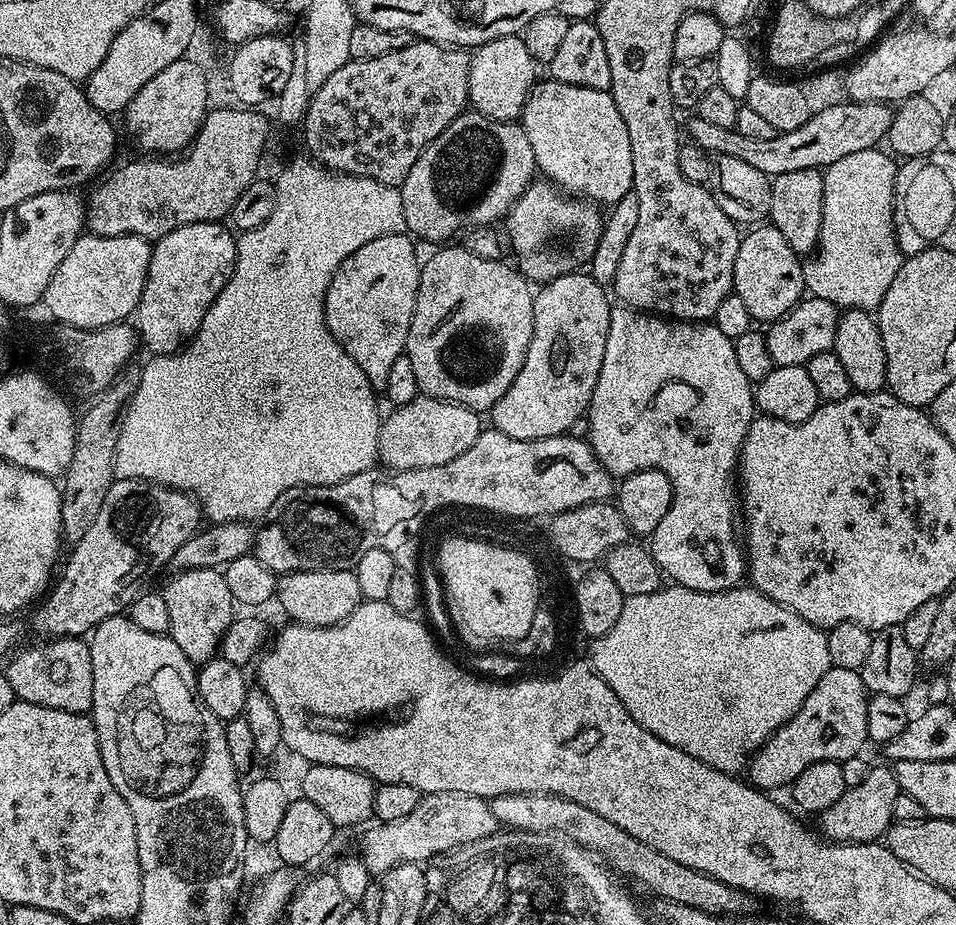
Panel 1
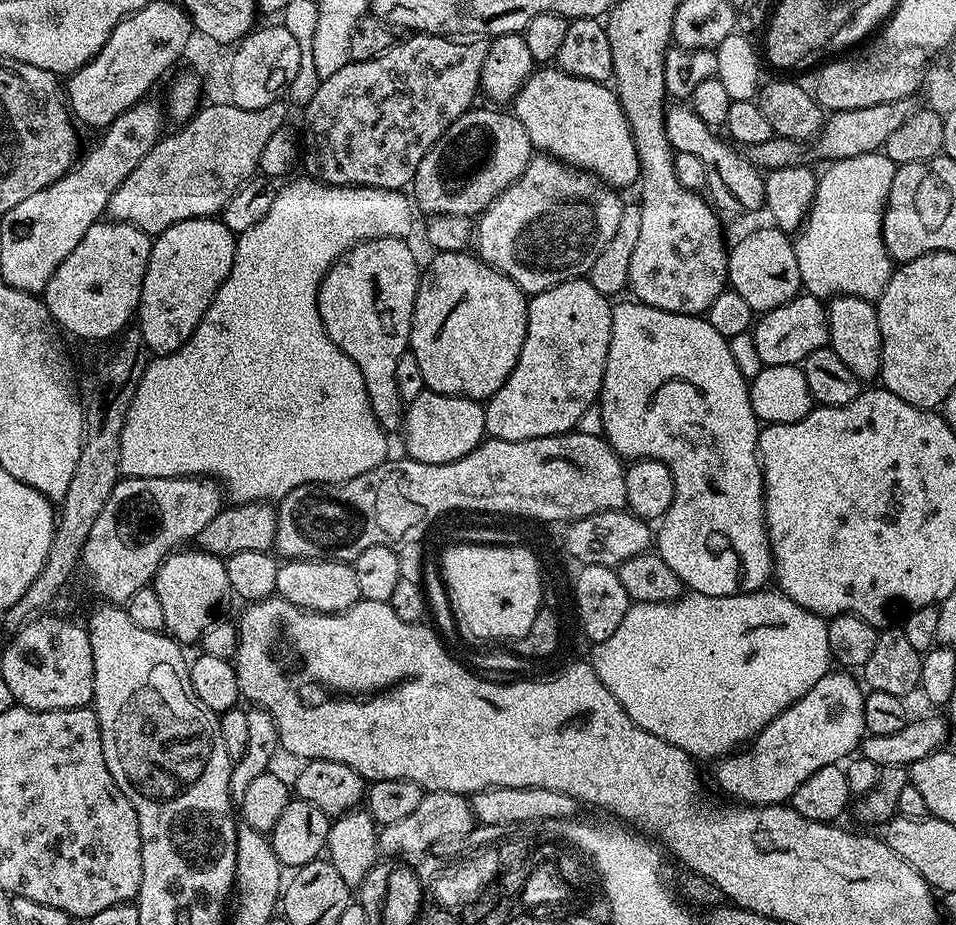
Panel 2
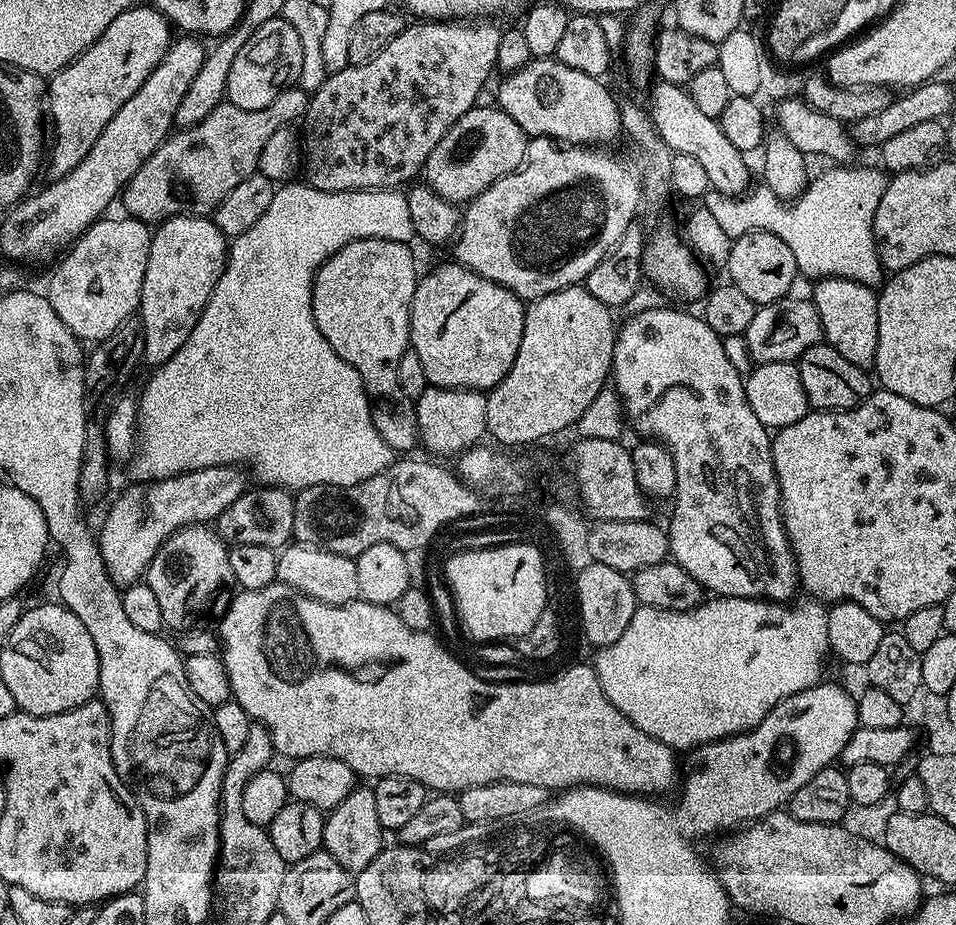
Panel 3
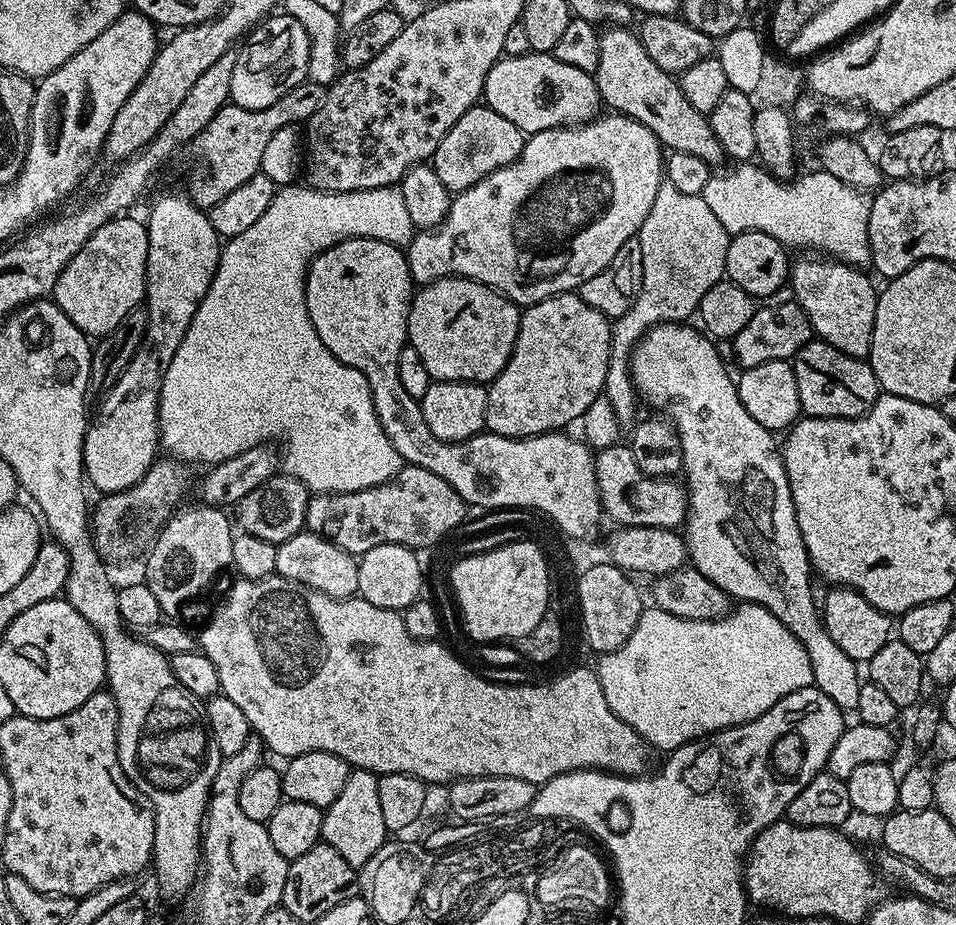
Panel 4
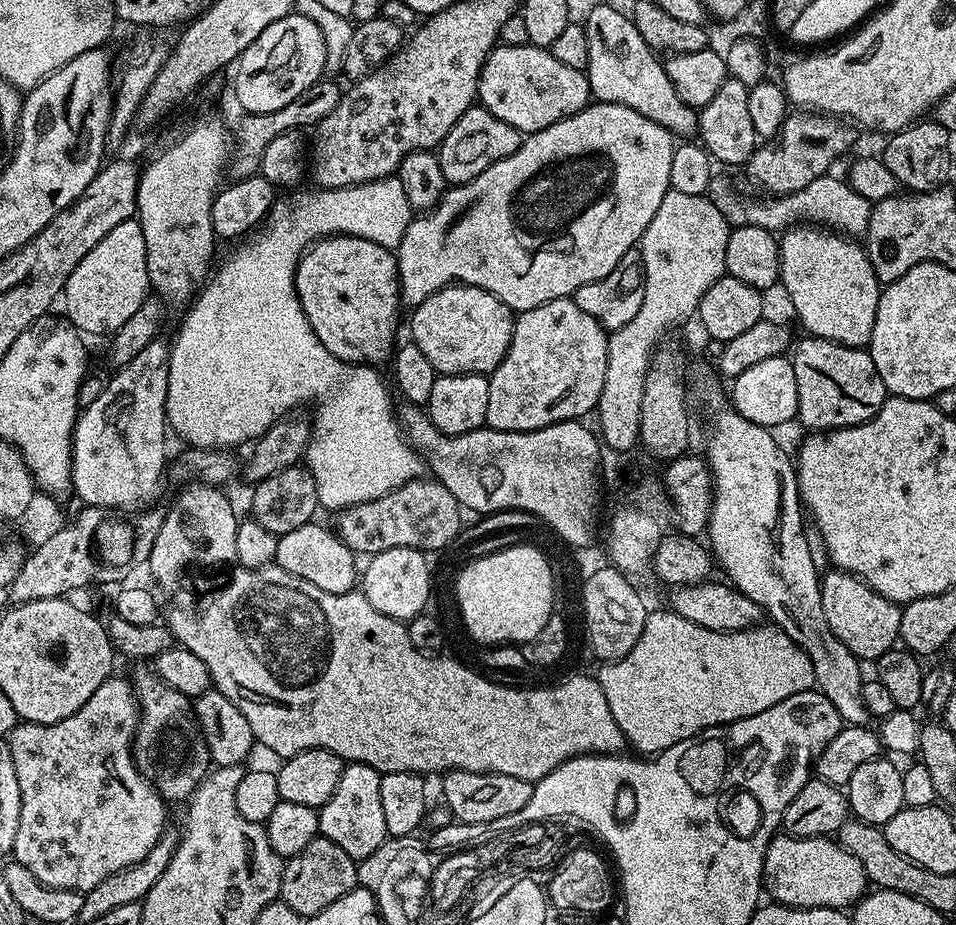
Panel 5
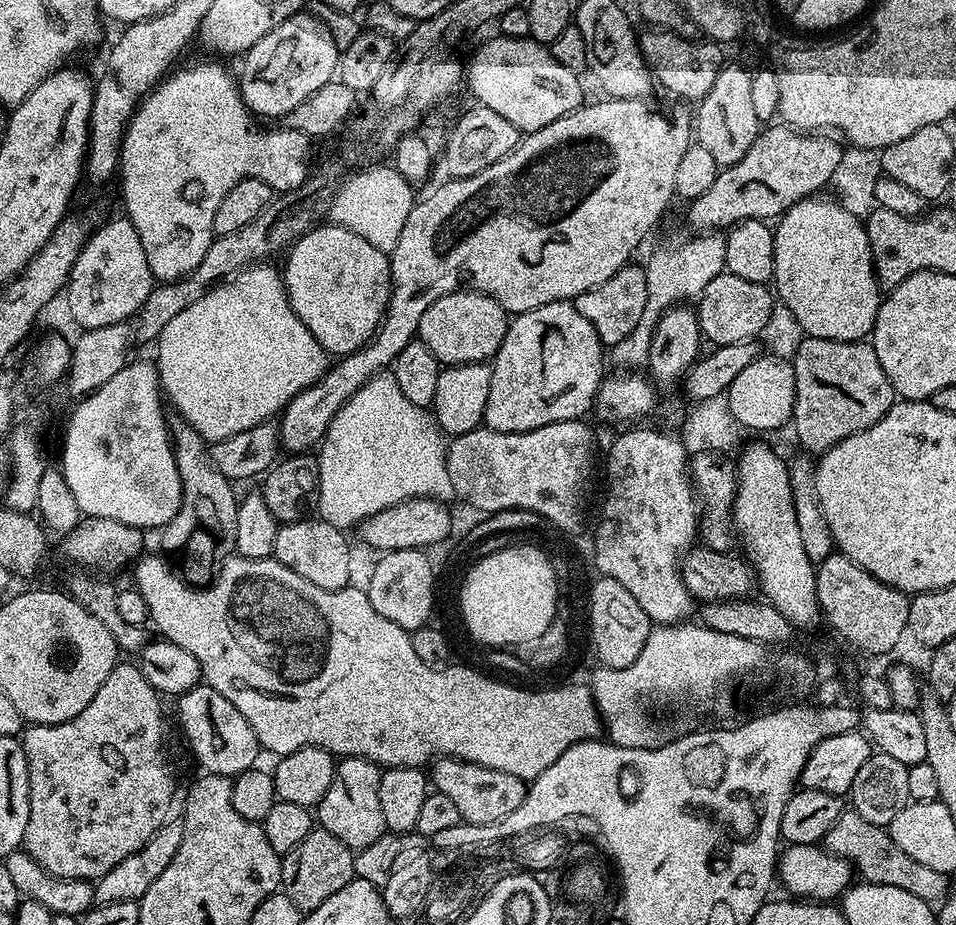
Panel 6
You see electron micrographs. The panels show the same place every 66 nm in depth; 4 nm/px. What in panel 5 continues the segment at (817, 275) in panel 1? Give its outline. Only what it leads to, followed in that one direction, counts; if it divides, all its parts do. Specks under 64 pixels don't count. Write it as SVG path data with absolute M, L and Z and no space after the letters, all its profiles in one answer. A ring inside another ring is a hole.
M836 174L814 178L814 182L810 182L810 186L789 196L748 198L752 200L739 200L728 189L726 181L716 178L711 183L710 199L732 226L749 224L765 228L767 232L773 234L783 233L793 222L807 222L812 226L827 226L849 238L860 238L868 230L872 213L870 201L862 198L862 194L855 192L847 179L839 180Z

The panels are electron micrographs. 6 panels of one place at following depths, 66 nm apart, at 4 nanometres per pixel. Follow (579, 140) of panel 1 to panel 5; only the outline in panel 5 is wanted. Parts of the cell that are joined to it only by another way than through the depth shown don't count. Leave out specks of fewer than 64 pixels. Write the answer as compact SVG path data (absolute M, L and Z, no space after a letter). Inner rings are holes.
M500 44L486 58L480 75L478 100L499 120L514 126L522 134L531 134L587 108L590 103L588 77L584 72L558 62L547 48Z

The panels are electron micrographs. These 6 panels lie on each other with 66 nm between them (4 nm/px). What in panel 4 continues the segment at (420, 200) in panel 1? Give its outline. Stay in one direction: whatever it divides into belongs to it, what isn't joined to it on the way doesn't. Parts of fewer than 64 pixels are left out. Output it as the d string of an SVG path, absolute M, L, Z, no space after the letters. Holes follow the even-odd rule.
M477 106L466 110L466 114L462 114L462 118L454 122L433 154L430 165L450 193L465 192L494 170L519 158L525 139L526 133L514 126L510 118L502 118L502 114L498 114L493 108Z

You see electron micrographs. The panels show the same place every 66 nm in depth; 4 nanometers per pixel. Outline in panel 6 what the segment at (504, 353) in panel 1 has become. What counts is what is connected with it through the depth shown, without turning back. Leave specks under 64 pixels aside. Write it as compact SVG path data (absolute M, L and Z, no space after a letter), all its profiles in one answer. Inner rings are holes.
M457 290L438 298L438 302L422 314L418 338L430 346L430 354L434 354L441 365L479 364L495 357L506 338L509 323L509 313L494 298L484 292Z

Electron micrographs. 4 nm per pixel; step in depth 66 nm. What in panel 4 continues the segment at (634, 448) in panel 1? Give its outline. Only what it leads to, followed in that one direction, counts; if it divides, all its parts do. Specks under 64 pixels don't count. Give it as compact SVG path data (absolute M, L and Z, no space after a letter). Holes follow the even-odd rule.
M665 323L656 324L648 329L643 337L637 342L636 347L632 351L631 357L631 378L633 386L636 388L637 397L641 401L644 400L649 404L649 409L655 410L657 413L663 414L667 419L671 420L672 425L676 427L678 438L682 442L682 458L684 459L684 467L682 469L683 479L686 481L686 491L690 497L690 511L686 517L686 523L682 528L682 535L688 546L688 560L691 567L697 568L698 571L706 578L710 578L710 582L714 582L714 586L718 586L724 593L736 602L746 604L761 604L766 610L770 610L770 614L774 614L774 618L778 618L778 622L782 622L782 626L786 626L786 630L790 630L790 634L794 634L794 638L798 638L798 642L802 642L802 646L806 650L806 654L810 658L810 666L812 667L813 685L820 686L825 682L823 680L844 680L844 688L848 694L854 694L859 690L862 683L862 676L856 673L858 668L857 661L851 660L848 655L837 644L834 638L830 638L830 634L826 634L824 622L822 619L821 609L818 607L818 600L812 597L812 580L814 581L814 569L808 561L808 551L802 542L802 534L798 530L798 518L794 514L794 498L792 497L792 487L788 485L786 478L786 466L784 465L784 457L781 449L778 447L778 440L775 440L773 433L762 426L762 422L754 422L754 418L750 418L750 413L746 411L746 406L742 406L742 398L736 389L736 380L734 376L728 373L728 368L724 365L724 360L720 357L720 352L715 348L713 337L705 334L699 327L691 328L691 323Z

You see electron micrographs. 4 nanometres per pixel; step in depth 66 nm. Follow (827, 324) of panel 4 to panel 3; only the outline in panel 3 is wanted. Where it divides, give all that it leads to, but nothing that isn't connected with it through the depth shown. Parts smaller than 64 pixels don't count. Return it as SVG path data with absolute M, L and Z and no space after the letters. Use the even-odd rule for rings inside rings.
M826 276L815 281L816 289L810 299L818 310L822 322L824 340L842 358L854 362L854 366L868 370L876 363L878 350L878 302L877 293L869 285L859 284L841 276Z

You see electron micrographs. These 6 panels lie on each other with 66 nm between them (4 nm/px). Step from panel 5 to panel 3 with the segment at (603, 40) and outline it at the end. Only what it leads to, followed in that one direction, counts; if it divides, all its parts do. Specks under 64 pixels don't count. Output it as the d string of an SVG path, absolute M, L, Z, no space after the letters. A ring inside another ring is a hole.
M656 82L651 85L652 97L646 101L654 126L662 141L666 142L674 154L688 154L699 161L706 170L709 189L723 196L739 196L749 191L753 183L752 172L748 169L749 157L733 146L722 134L719 120L710 118L694 103L691 91L679 84ZM656 84L656 85L655 85ZM653 87L653 88L652 88ZM749 183L749 184L748 184Z

